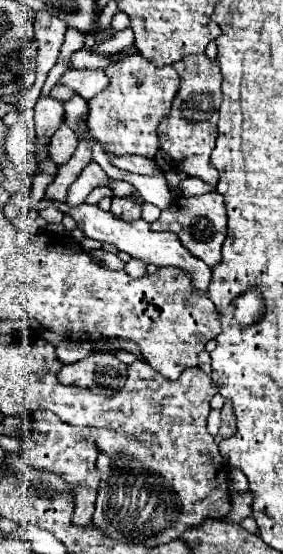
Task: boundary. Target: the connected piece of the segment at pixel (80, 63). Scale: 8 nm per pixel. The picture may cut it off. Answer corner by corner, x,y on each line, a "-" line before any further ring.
77,51
71,55
71,65
69,69
105,69
113,59
119,59
119,55
111,55
111,57
99,57
93,51

